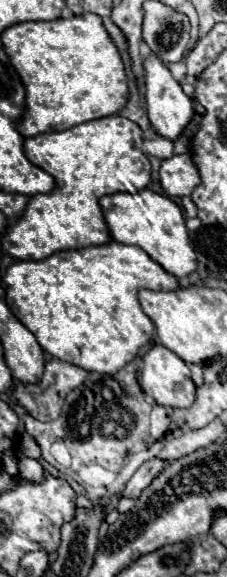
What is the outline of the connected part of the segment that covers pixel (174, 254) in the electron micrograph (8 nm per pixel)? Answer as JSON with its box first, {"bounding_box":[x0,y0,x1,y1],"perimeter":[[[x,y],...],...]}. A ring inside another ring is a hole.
{"bounding_box":[100,190,196,278],"perimeter":[[[142,190],[138,194],[114,194],[112,198],[104,196],[100,204],[116,242],[140,246],[150,258],[158,260],[160,266],[176,278],[184,278],[196,270],[196,252],[190,244],[184,212],[174,200],[152,190]]]}

